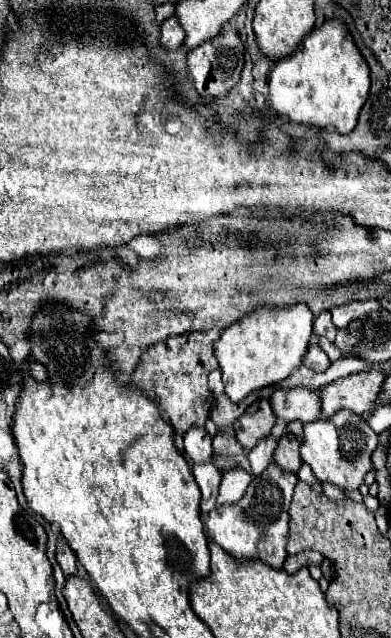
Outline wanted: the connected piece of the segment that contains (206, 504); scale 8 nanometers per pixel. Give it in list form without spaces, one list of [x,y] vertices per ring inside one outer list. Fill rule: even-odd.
[[[196,462],[192,464],[192,472],[196,476],[196,482],[200,486],[202,498],[200,498],[200,510],[210,512],[216,506],[216,496],[218,496],[218,484],[222,480],[220,470],[212,462]]]

